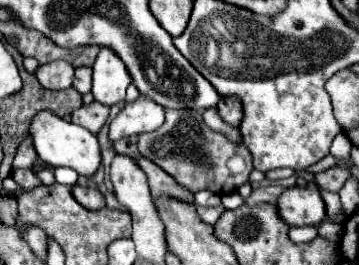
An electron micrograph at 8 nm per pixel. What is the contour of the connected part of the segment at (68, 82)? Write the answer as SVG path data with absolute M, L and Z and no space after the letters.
M64 60L42 64L38 68L38 72L36 72L36 78L48 90L64 90L64 88L72 86L74 66L68 64L68 62L64 62Z

